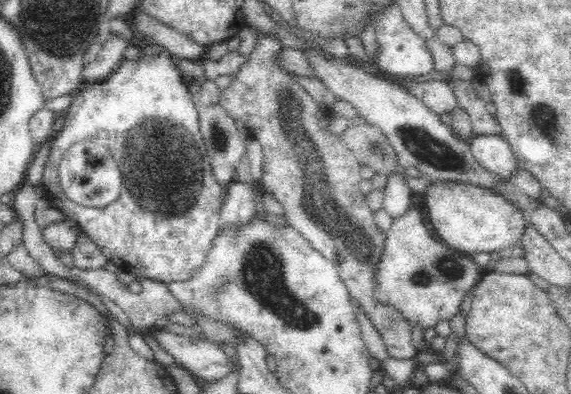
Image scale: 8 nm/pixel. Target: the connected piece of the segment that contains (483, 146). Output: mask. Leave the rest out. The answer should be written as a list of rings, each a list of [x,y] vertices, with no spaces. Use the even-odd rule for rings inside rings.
[[[474,134],[468,142],[471,153],[481,167],[506,181],[517,173],[519,161],[503,136]]]

